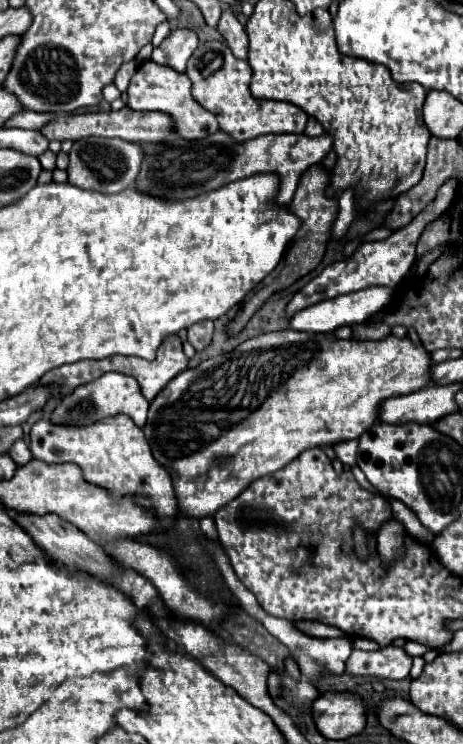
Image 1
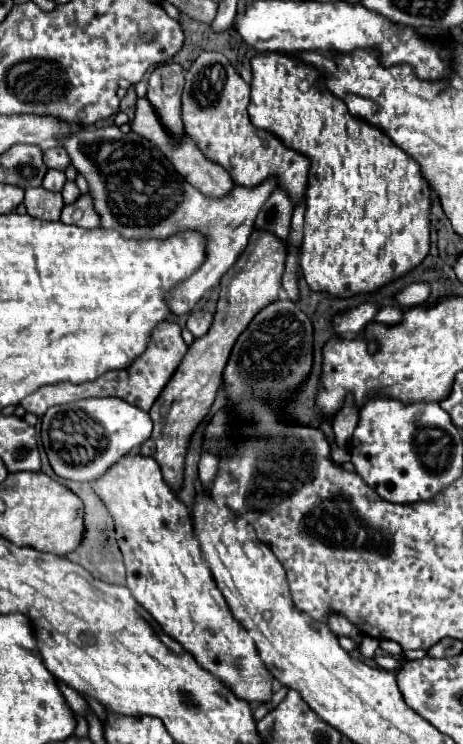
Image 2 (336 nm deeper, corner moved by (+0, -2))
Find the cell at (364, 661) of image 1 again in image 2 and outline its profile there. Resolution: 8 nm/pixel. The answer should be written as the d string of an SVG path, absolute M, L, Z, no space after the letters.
M366 636L366 638L362 640L360 648L358 648L360 656L362 656L362 658L366 658L366 660L368 660L368 658L372 658L376 650L378 650L378 640L374 640L374 638L370 638L370 636Z

